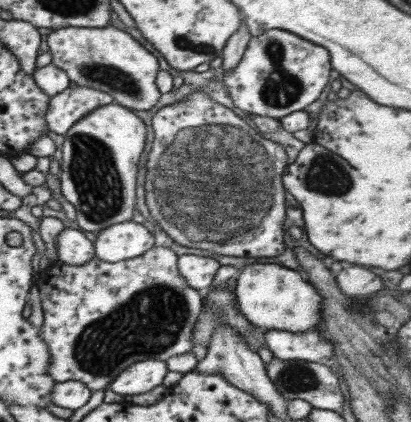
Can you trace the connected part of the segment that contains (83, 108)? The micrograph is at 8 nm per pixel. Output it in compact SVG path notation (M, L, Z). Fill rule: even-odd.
M75 84L50 98L45 120L49 131L65 135L73 125L93 109L115 103L113 96L90 87Z

